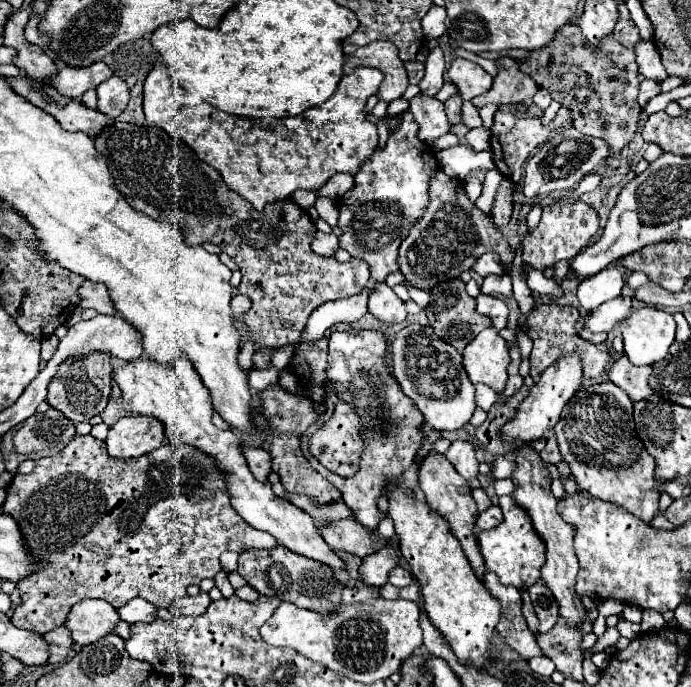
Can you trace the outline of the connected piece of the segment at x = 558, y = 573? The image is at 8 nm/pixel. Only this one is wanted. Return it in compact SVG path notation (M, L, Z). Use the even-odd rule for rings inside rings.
M519 447L515 461L517 461L517 469L513 471L511 477L515 479L517 487L515 487L513 497L525 509L525 513L531 517L533 529L537 531L537 535L545 543L545 565L541 567L541 579L553 591L553 595L555 595L555 599L559 603L561 617L565 617L569 621L569 625L579 625L579 623L583 623L585 607L575 595L575 577L577 577L577 571L579 571L577 555L573 551L575 529L559 517L559 513L555 509L557 499L553 497L553 493L549 489L549 485L551 485L549 483L549 473L545 471L543 461L533 451L533 447Z

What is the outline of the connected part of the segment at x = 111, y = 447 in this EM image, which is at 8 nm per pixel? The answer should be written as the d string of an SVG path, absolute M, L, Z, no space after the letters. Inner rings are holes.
M129 415L121 417L109 431L105 443L111 457L141 457L157 449L163 441L165 429L157 417Z

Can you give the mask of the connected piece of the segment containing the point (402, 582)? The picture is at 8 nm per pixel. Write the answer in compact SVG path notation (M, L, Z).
M395 567L395 569L391 571L391 575L389 575L389 583L395 585L395 587L407 587L407 585L413 583L413 577L411 577L411 573L409 573L407 569Z

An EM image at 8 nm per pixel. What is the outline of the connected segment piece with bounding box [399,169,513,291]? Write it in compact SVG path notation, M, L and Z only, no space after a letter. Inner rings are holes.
M439 169L431 179L429 205L423 217L409 229L409 235L399 247L399 271L415 289L429 291L437 283L459 277L463 271L471 269L483 253L503 253L503 263L507 271L511 269L513 255L507 239L497 231L491 217L467 199L463 181L449 179Z

